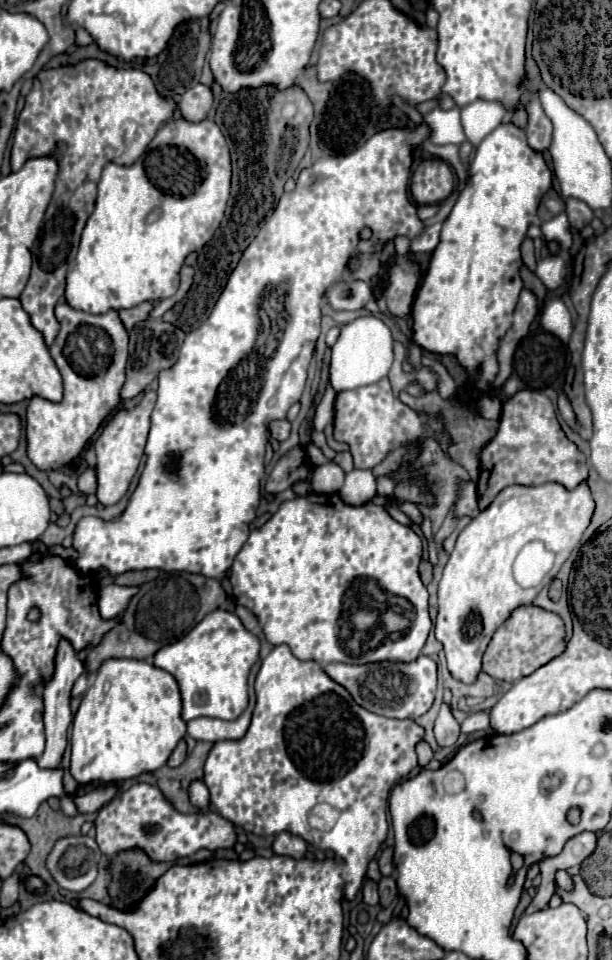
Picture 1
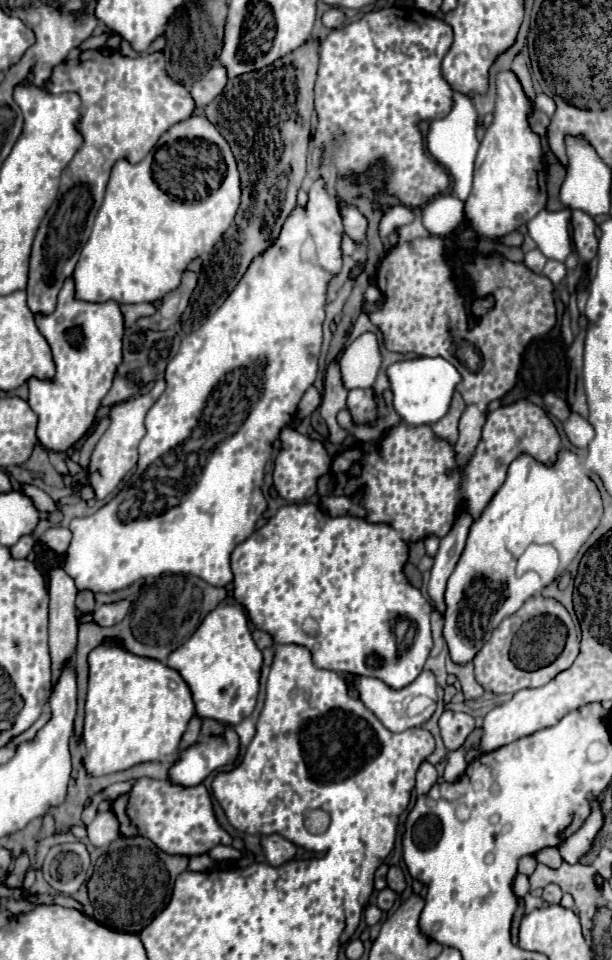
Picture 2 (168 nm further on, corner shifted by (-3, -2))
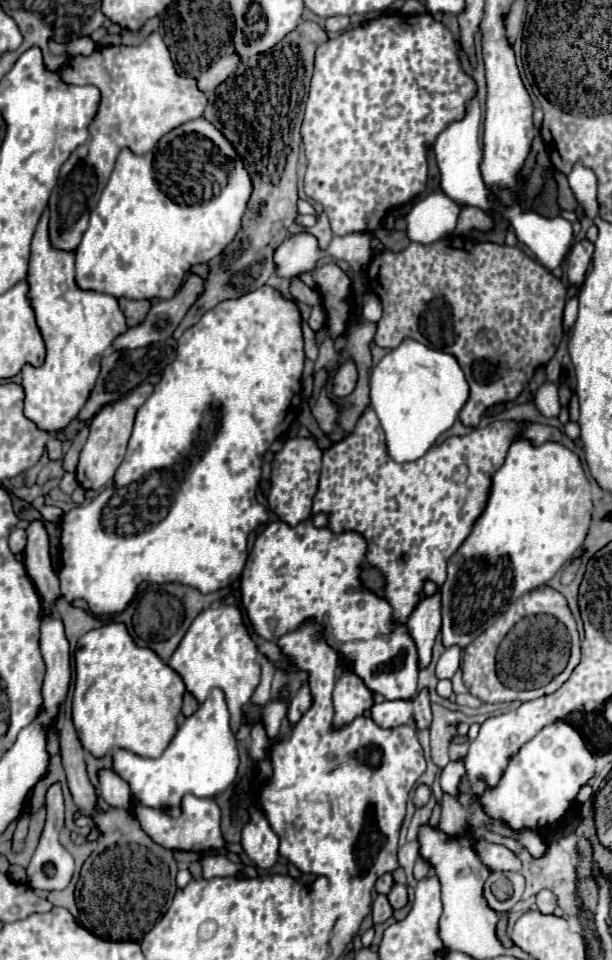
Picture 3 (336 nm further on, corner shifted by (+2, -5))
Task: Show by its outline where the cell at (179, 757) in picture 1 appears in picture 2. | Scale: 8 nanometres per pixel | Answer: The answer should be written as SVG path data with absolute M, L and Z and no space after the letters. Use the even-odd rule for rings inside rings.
M194 716L194 718L190 720L190 726L188 726L188 730L184 732L184 736L182 736L180 748L188 748L188 744L196 744L196 740L200 738L200 724L202 724L202 720L200 720L198 716Z

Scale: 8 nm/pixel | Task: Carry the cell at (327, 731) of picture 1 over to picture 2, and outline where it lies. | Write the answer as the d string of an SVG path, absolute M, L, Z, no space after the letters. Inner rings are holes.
M284 644L284 646L276 646L276 652L274 652L274 662L270 666L270 674L268 674L268 682L266 682L266 700L264 700L264 708L260 712L260 718L258 718L258 726L256 726L256 736L252 738L250 746L246 748L242 760L238 766L230 768L230 770L222 770L214 776L214 782L212 782L212 794L214 798L218 800L218 804L222 806L222 810L226 812L226 818L228 822L241 832L248 832L248 834L270 835L280 834L284 838L288 838L290 842L294 842L296 846L302 846L306 850L312 850L312 852L332 852L334 856L330 856L330 862L336 866L336 872L338 872L338 884L340 884L340 890L342 890L342 900L344 900L345 908L344 912L344 931L340 937L340 943L345 944L349 942L351 936L356 931L356 926L359 925L363 915L365 906L367 905L368 898L374 890L372 886L372 878L374 878L374 872L376 868L384 862L384 858L392 852L394 848L394 842L396 842L396 832L398 832L398 816L402 814L402 810L408 806L408 800L410 800L410 794L412 794L412 788L414 788L414 774L418 770L418 766L432 754L434 750L434 738L432 734L426 730L426 728L408 728L404 732L390 732L364 704L358 696L354 696L346 684L344 678L340 678L336 672L332 670L322 670L318 668L312 658L310 658L310 652L302 646L296 646L296 644ZM312 808L324 808L330 812L332 816L332 822L330 822L330 828L324 832L324 834L310 834L306 828L304 828L304 812L306 810L312 810ZM348 852L354 852L358 854L356 858L358 860L352 860L352 856ZM346 917L346 919L345 919ZM346 924L346 925L345 925Z

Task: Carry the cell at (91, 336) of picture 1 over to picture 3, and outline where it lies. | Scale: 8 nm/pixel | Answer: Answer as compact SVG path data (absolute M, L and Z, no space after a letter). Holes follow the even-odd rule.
M49 209L41 215L37 231L31 243L29 261L29 297L35 309L37 325L45 339L45 361L39 367L25 365L23 389L25 389L25 415L41 429L55 433L61 431L87 403L89 393L99 375L101 353L127 331L125 315L117 305L117 299L107 293L85 291L75 283L75 251L55 251L47 239Z

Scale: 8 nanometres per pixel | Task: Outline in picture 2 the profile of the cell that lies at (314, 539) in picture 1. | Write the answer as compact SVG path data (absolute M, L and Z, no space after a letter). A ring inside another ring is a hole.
M296 502L282 506L260 530L256 530L248 540L238 544L232 552L232 572L234 572L234 598L236 602L246 610L252 624L272 636L276 644L304 644L304 648L310 650L312 660L318 668L334 670L334 672L350 672L350 674L362 674L384 680L392 688L402 688L410 684L424 668L424 662L432 650L432 634L430 634L430 602L420 594L418 588L414 588L406 574L404 566L408 562L408 542L400 540L398 532L388 524L372 524L364 518L356 516L328 516L320 504L314 502Z

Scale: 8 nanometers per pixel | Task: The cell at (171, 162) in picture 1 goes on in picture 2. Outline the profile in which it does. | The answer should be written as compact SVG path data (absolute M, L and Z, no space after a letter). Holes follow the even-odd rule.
M190 116L178 124L174 124L170 130L166 130L160 140L156 142L156 146L150 150L150 154L138 162L138 164L128 164L126 160L118 160L112 168L108 186L106 186L106 196L104 196L104 204L96 216L92 234L88 244L82 250L82 256L76 264L74 270L74 284L76 284L76 300L86 300L86 302L108 302L114 300L118 304L138 304L138 302L156 302L162 300L168 292L176 290L180 286L182 274L186 270L186 266L198 258L204 252L210 252L214 248L214 244L222 238L222 234L228 230L228 226L232 224L236 210L240 204L240 176L238 176L238 168L236 168L236 160L232 156L232 150L228 146L228 142L220 136L220 132L208 122L206 116Z

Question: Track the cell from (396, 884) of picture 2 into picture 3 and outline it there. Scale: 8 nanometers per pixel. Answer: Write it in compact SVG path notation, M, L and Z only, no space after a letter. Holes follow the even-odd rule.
M393 885L393 889L391 889L391 893L387 895L389 897L389 901L391 901L391 907L393 909L401 909L401 907L405 907L407 905L407 887L405 885Z

